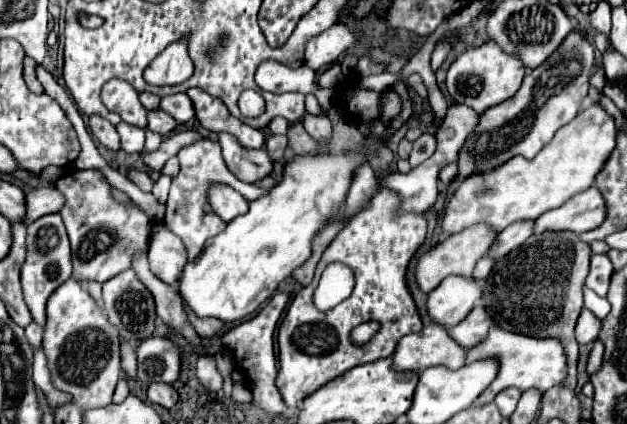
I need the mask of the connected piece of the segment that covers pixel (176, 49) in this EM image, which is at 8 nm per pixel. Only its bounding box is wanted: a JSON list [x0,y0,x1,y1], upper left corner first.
[144,40,194,84]

